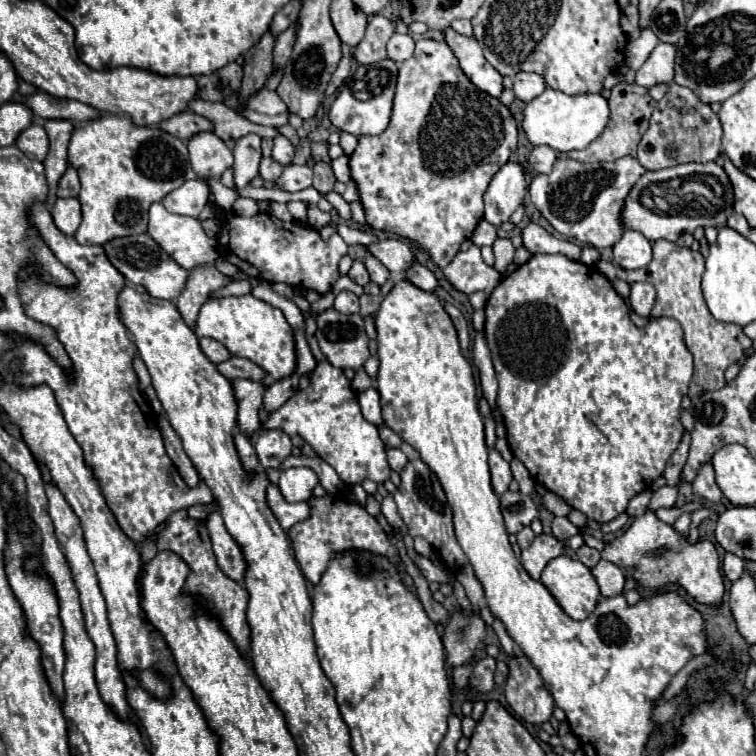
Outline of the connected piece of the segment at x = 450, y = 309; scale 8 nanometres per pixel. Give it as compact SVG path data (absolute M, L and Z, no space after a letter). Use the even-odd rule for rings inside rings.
M445 303L445 311L449 313L449 317L451 317L451 321L453 321L455 329L457 329L461 351L463 351L463 353L467 353L467 347L469 347L469 341L471 341L471 339L469 339L469 325L467 325L467 321L465 321L463 313L461 313L457 307L453 307L451 303Z

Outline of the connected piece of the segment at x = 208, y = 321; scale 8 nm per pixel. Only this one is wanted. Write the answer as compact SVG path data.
M253 295L211 299L199 313L195 333L197 337L211 337L225 345L231 355L245 357L259 365L265 371L265 377L261 379L265 387L295 373L295 339L291 325L279 309L273 309Z

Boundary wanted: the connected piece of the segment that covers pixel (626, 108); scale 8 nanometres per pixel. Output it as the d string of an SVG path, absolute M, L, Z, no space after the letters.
M617 83L611 89L611 97L609 97L609 105L611 105L611 121L603 133L603 137L597 137L587 149L583 151L571 151L567 155L561 157L571 157L577 159L581 163L593 163L593 161L615 161L621 157L633 155L635 157L635 149L643 137L643 133L647 131L649 125L649 117L657 105L657 101L653 101L647 93L647 89L639 87L639 85L627 85L627 83Z

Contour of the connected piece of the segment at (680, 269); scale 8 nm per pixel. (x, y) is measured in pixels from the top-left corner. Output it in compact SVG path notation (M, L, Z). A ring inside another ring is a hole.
M659 239L653 243L653 261L645 267L645 269L637 269L637 271L625 271L619 267L613 267L611 263L599 261L599 271L605 273L609 279L623 279L627 283L633 281L649 281L655 285L657 289L657 301L655 301L655 309L651 311L653 317L673 317L681 323L683 333L685 333L685 343L691 349L693 357L695 357L695 373L693 373L693 381L689 385L689 397L707 393L707 391L715 391L727 385L725 381L725 369L739 361L749 349L751 349L751 339L743 333L743 327L739 325L731 325L731 323L721 323L717 321L709 309L707 303L701 295L701 277L705 271L705 259L699 251L695 249L687 249L687 247L679 247L673 241L667 239Z

